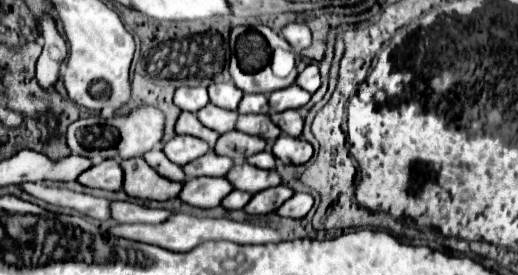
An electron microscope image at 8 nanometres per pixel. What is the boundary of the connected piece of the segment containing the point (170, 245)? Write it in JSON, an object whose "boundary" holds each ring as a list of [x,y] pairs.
{"boundary":[[[172,214],[172,220],[166,220],[164,224],[152,226],[152,224],[118,224],[110,228],[110,234],[118,238],[128,238],[136,242],[148,242],[162,246],[172,252],[188,252],[196,248],[198,244],[206,240],[230,240],[236,244],[268,244],[268,242],[280,242],[280,234],[270,226],[256,226],[248,222],[236,222],[230,218],[198,218],[188,214]]]}

